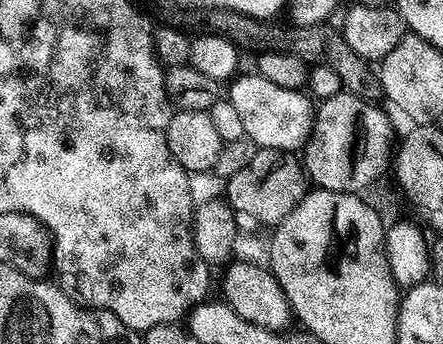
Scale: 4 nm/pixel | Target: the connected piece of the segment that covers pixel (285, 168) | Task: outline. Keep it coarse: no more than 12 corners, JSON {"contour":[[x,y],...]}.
{"contour":[[258,149],[226,181],[233,210],[276,226],[309,182],[294,154]]}

